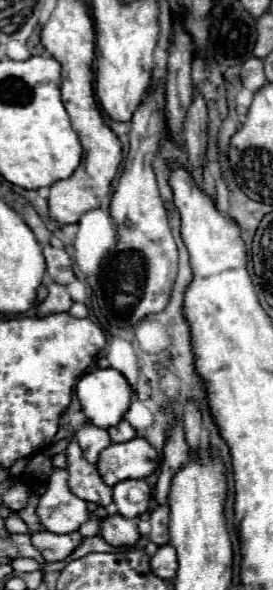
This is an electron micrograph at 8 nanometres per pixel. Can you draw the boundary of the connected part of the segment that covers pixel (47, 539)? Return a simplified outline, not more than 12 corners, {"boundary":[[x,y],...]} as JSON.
{"boundary":[[79,531],[33,533],[45,561],[63,561],[83,541]]}

